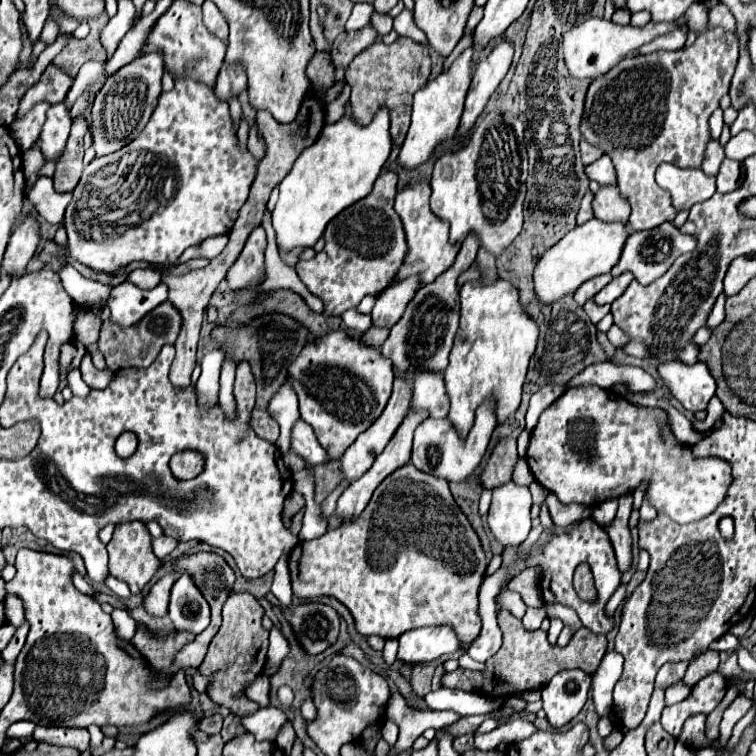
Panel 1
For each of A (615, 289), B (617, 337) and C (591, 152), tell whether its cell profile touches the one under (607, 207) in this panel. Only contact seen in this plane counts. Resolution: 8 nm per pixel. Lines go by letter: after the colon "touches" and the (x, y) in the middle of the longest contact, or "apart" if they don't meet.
A: apart
B: apart
C: apart

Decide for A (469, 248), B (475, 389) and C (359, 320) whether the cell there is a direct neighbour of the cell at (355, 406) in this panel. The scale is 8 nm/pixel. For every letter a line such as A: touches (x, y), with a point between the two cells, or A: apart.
A: touches (389, 359)
B: apart
C: touches (352, 331)

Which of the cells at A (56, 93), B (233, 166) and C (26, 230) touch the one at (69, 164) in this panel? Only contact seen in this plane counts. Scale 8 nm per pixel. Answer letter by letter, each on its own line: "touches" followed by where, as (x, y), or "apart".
A: apart
B: touches (79, 179)
C: apart

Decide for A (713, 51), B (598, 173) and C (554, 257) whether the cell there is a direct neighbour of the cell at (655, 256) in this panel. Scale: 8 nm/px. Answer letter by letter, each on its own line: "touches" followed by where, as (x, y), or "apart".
A: touches (651, 229)
B: apart
C: touches (620, 253)

